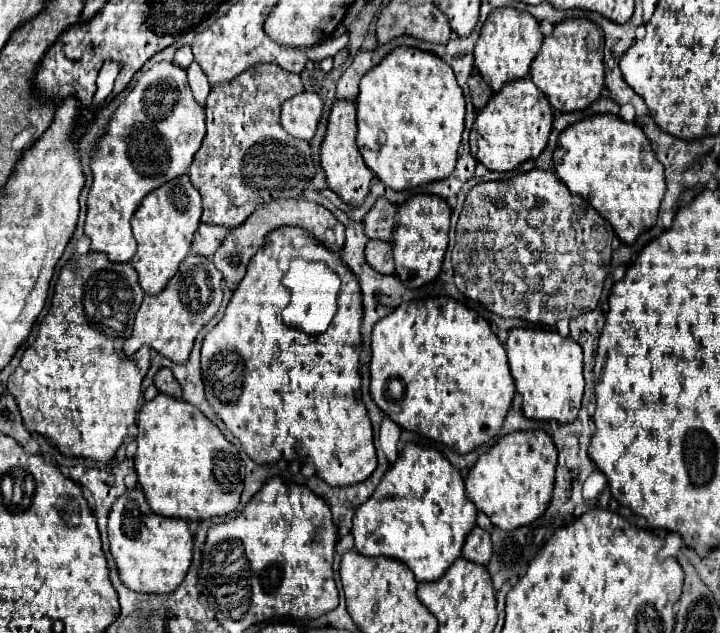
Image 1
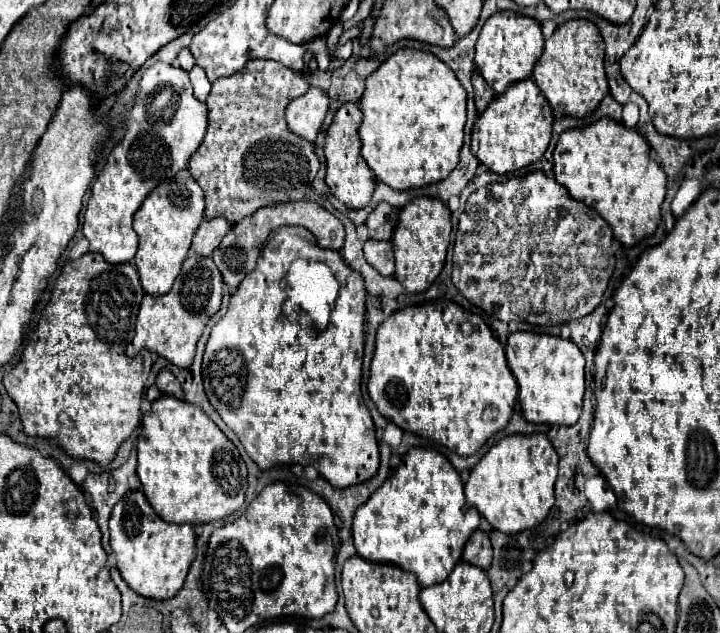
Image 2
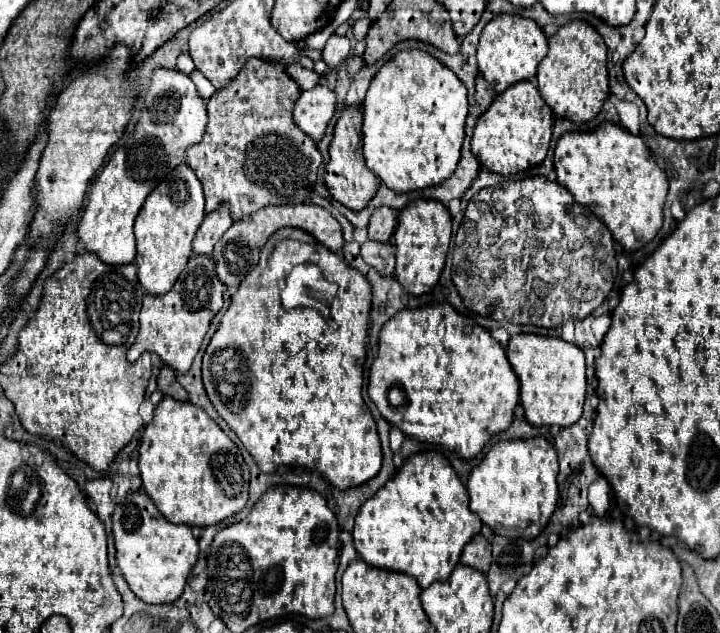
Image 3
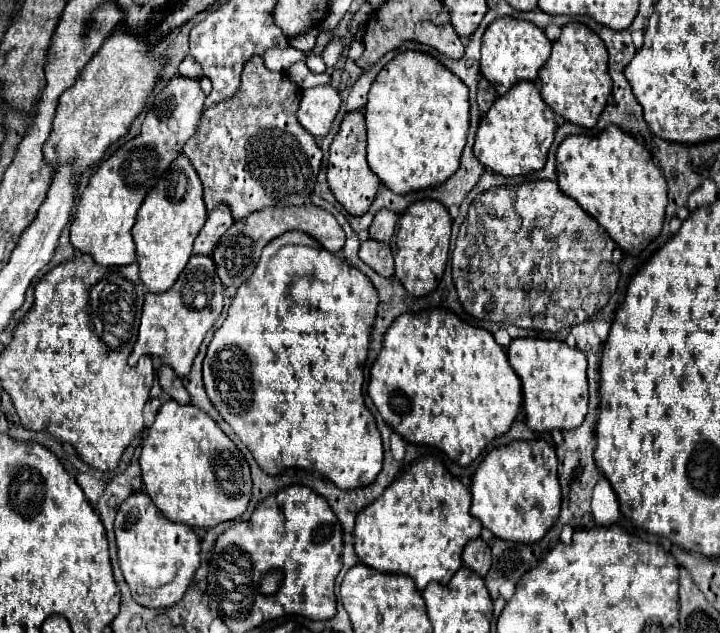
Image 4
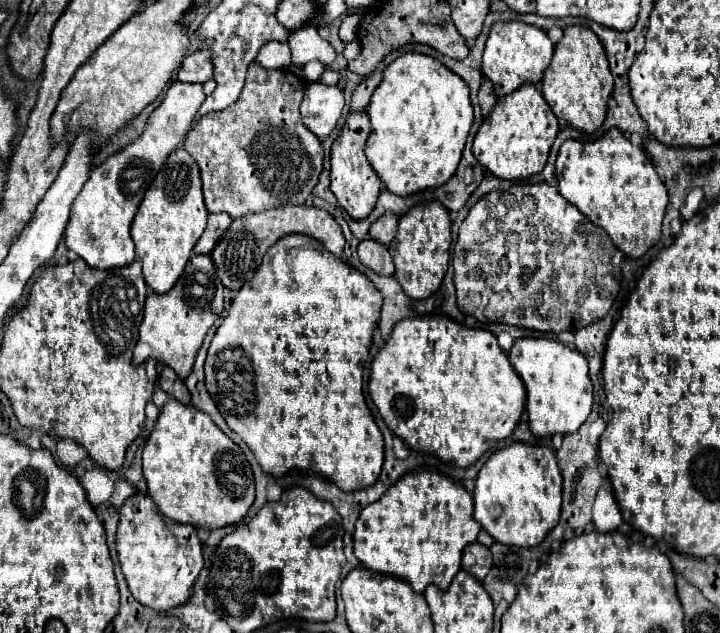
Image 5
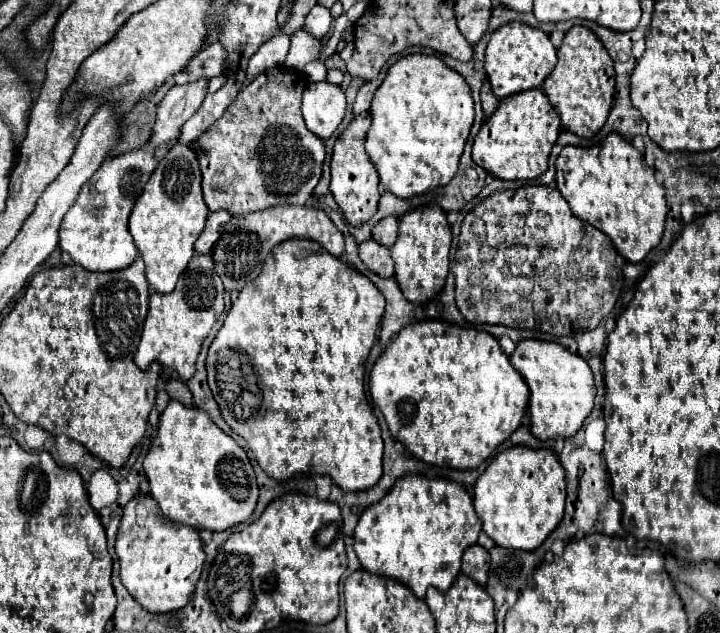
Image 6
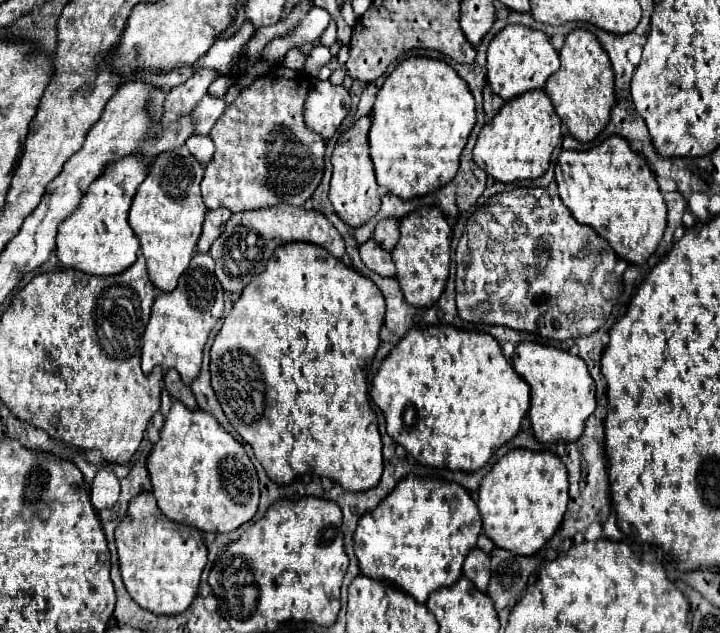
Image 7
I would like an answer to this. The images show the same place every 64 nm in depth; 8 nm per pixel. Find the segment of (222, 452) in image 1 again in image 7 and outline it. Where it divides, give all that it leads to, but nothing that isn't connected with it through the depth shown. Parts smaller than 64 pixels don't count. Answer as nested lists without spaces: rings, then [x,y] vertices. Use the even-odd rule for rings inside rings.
[[[178,400],[172,402],[172,408],[160,430],[160,440],[154,444],[146,460],[146,468],[152,480],[152,494],[156,496],[158,506],[170,520],[178,524],[186,524],[202,532],[230,532],[252,520],[258,510],[258,498],[260,498],[258,476],[242,444],[234,440],[216,422],[212,414],[204,410],[188,410]]]

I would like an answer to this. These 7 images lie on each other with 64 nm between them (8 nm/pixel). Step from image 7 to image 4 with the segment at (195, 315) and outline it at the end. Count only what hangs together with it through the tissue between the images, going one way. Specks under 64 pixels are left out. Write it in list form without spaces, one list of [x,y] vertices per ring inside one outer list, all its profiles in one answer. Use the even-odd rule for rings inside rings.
[[[192,256],[188,266],[182,270],[174,286],[164,294],[146,294],[140,334],[128,358],[130,366],[136,366],[140,356],[158,356],[164,364],[174,368],[178,376],[186,376],[192,368],[194,356],[222,312],[222,282],[216,276],[216,264],[210,256]]]

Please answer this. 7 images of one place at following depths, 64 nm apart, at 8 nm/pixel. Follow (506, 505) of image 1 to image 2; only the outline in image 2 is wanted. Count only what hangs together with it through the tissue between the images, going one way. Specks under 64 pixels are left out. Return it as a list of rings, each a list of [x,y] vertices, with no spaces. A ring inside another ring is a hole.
[[[512,434],[496,442],[472,468],[466,482],[466,500],[494,530],[514,534],[538,526],[554,504],[554,482],[558,474],[558,454],[544,434]]]

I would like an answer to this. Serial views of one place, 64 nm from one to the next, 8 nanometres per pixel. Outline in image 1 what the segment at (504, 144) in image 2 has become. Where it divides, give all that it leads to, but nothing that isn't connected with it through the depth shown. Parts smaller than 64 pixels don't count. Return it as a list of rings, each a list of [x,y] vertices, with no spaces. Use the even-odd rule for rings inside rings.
[[[530,78],[512,80],[476,114],[470,136],[470,152],[492,172],[514,170],[520,162],[536,158],[544,150],[552,130],[552,118],[554,114],[546,96]]]

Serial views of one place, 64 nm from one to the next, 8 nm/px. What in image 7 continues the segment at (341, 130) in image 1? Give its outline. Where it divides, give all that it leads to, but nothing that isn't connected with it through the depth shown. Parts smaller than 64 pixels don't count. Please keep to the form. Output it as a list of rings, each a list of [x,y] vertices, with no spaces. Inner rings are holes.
[[[362,116],[348,128],[336,142],[332,152],[332,182],[330,182],[330,202],[336,214],[352,228],[366,224],[380,210],[380,194],[374,174],[374,164],[368,154],[368,130],[370,116]]]

